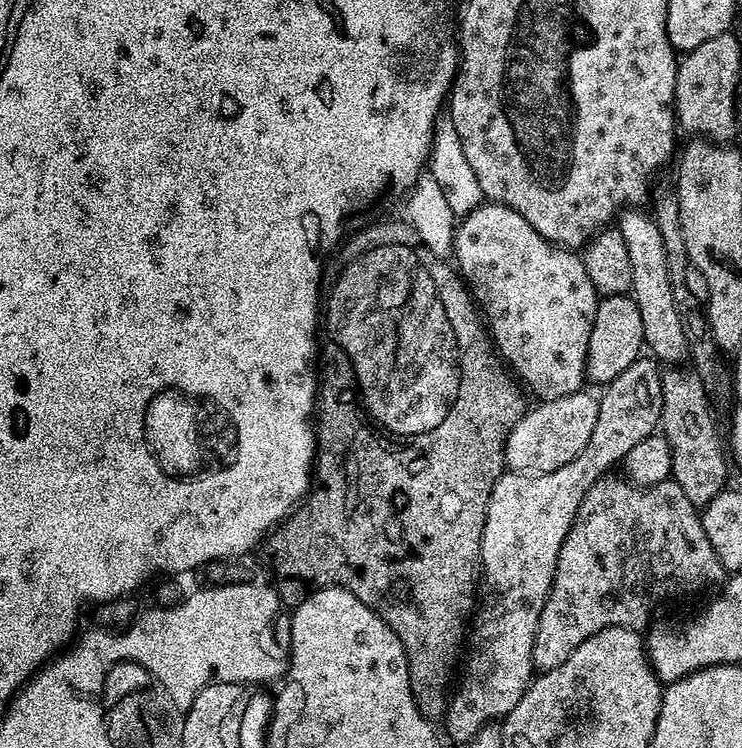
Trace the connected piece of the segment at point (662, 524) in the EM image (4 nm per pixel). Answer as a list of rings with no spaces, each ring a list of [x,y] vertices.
[[[615,475],[602,476],[598,482],[594,482],[594,486],[590,486],[586,498],[582,498],[582,506],[578,510],[578,514],[572,523],[572,529],[566,534],[562,550],[558,554],[556,573],[552,579],[552,589],[546,598],[542,614],[538,618],[538,630],[536,631],[534,650],[532,651],[533,669],[540,672],[549,672],[554,670],[554,666],[562,666],[562,662],[566,662],[566,658],[570,658],[570,654],[574,654],[574,650],[578,650],[578,646],[582,646],[582,642],[586,642],[586,638],[598,634],[598,630],[615,627],[637,630],[647,629],[649,627],[648,619],[652,616],[652,607],[655,604],[660,604],[663,600],[680,600],[683,596],[692,596],[695,592],[710,587],[711,584],[717,583],[716,585],[719,585],[725,579],[726,573],[714,554],[714,546],[710,546],[710,538],[706,538],[706,530],[702,530],[700,512],[696,505],[690,502],[690,498],[686,498],[682,486],[678,486],[675,480],[671,478],[657,484],[637,486],[625,479],[623,475]]]

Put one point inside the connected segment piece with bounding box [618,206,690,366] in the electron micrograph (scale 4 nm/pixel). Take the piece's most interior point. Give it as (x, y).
(662, 321)

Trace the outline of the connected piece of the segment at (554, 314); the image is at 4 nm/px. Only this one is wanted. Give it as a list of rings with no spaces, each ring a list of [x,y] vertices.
[[[491,202],[482,203],[479,208],[474,209],[474,211],[457,223],[453,246],[455,267],[458,269],[459,275],[462,277],[468,291],[472,293],[477,309],[479,309],[483,319],[486,321],[486,327],[500,359],[504,361],[505,365],[510,366],[517,381],[531,395],[533,392],[534,395],[540,396],[536,398],[539,398],[541,401],[562,398],[563,396],[569,396],[581,391],[586,384],[584,363],[588,357],[590,330],[596,317],[596,305],[598,303],[598,293],[595,286],[590,282],[590,274],[586,274],[586,266],[583,259],[573,249],[561,248],[559,244],[552,244],[546,238],[542,238],[542,234],[538,234],[538,230],[534,230],[534,226],[530,226],[530,222],[526,222],[526,218],[522,218],[522,214],[510,210],[504,204],[494,204]]]

